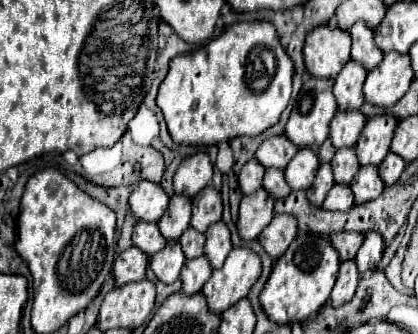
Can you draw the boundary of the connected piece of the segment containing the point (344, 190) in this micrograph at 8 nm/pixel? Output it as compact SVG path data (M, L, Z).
M335 184L323 202L323 208L333 212L347 212L351 206L353 206L353 192L347 184Z

